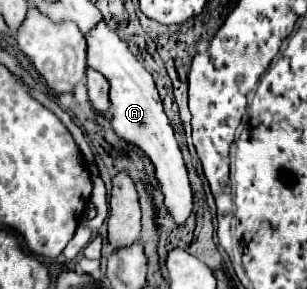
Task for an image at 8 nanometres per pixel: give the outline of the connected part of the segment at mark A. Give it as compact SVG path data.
M105 22L97 24L89 34L85 34L85 38L89 46L87 48L89 68L101 72L111 84L111 92L109 92L111 106L113 106L111 124L113 124L115 134L121 140L137 146L141 152L147 154L147 158L151 160L155 168L155 178L159 182L159 190L163 192L165 208L171 220L183 226L193 210L193 192L191 192L191 184L187 178L187 168L185 168L181 150L175 140L173 126L169 124L163 112L161 98L153 82L153 76L137 62L137 58L129 52L127 44Z

